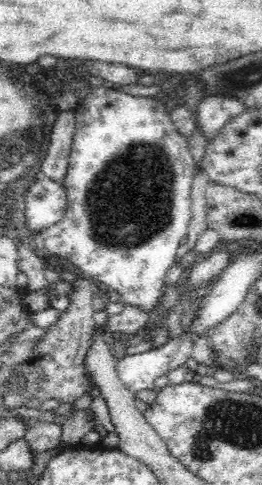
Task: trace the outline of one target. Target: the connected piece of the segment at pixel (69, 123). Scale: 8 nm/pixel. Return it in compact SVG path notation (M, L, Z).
M76 110L63 111L51 130L50 147L41 164L41 171L50 180L63 184L66 176L72 141L75 135Z

